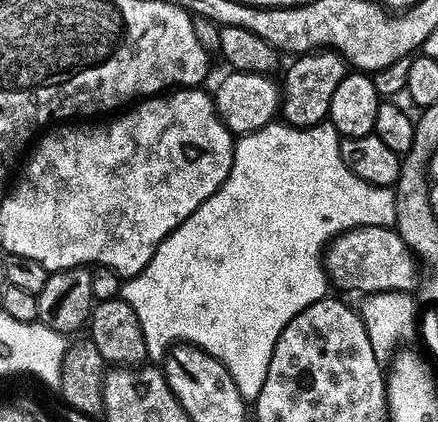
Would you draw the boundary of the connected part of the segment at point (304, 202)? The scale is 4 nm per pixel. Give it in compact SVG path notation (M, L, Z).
M271 124L255 134L243 135L235 143L236 155L226 184L222 184L218 193L210 196L210 200L206 200L206 204L202 204L202 208L198 208L198 212L194 212L190 220L186 220L166 241L162 242L148 267L123 287L122 298L130 304L141 322L149 359L167 358L168 351L177 343L197 346L198 349L205 350L210 356L214 356L227 368L230 376L234 376L234 384L238 384L238 392L242 392L244 399L254 400L260 395L262 388L266 385L266 376L270 372L270 360L274 360L274 348L282 332L290 324L290 320L306 312L310 304L318 304L323 298L329 297L330 279L326 269L326 247L335 242L340 235L351 230L367 226L392 228L396 224L395 189L378 188L358 180L358 176L354 176L354 172L350 172L350 168L346 168L342 160L341 141L340 134L331 124L315 126L309 130L299 130L287 124Z

